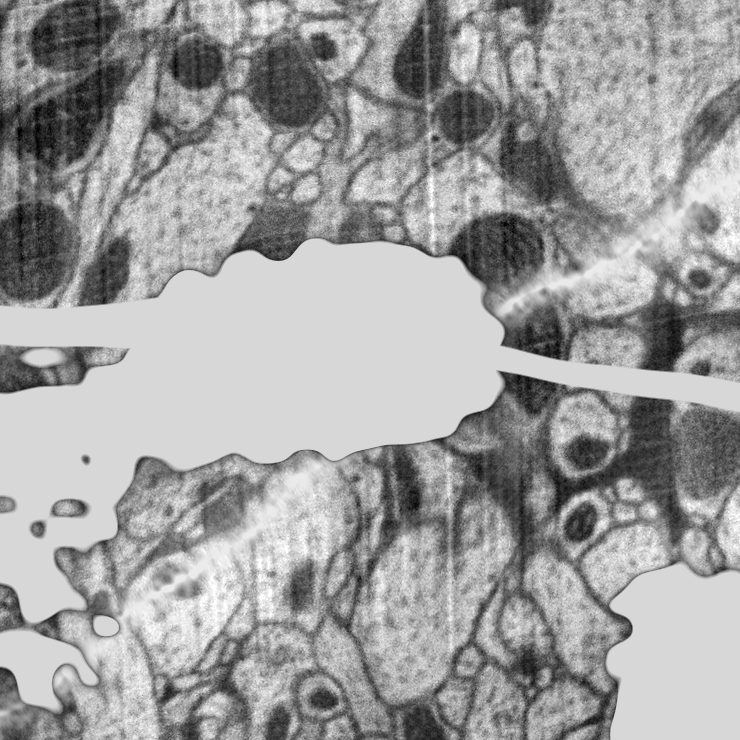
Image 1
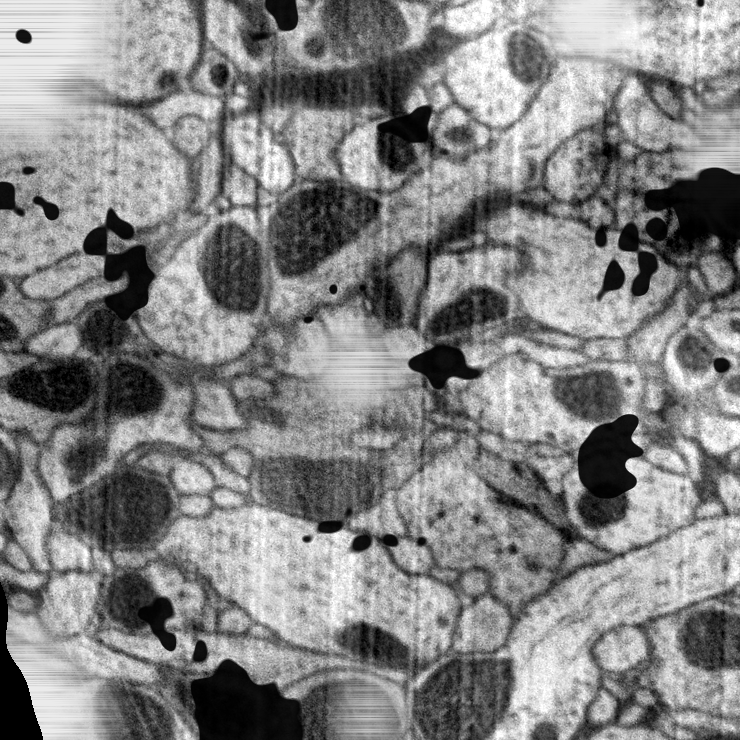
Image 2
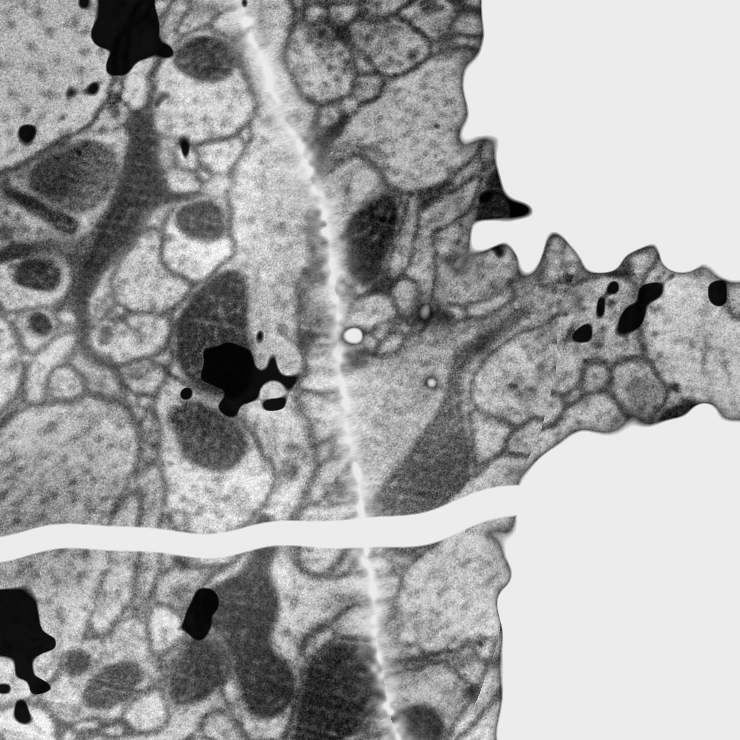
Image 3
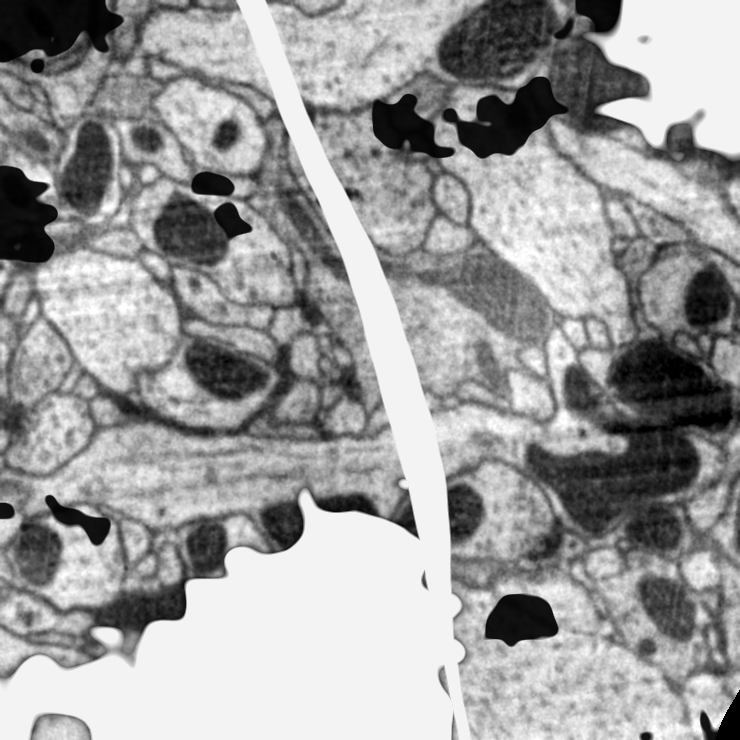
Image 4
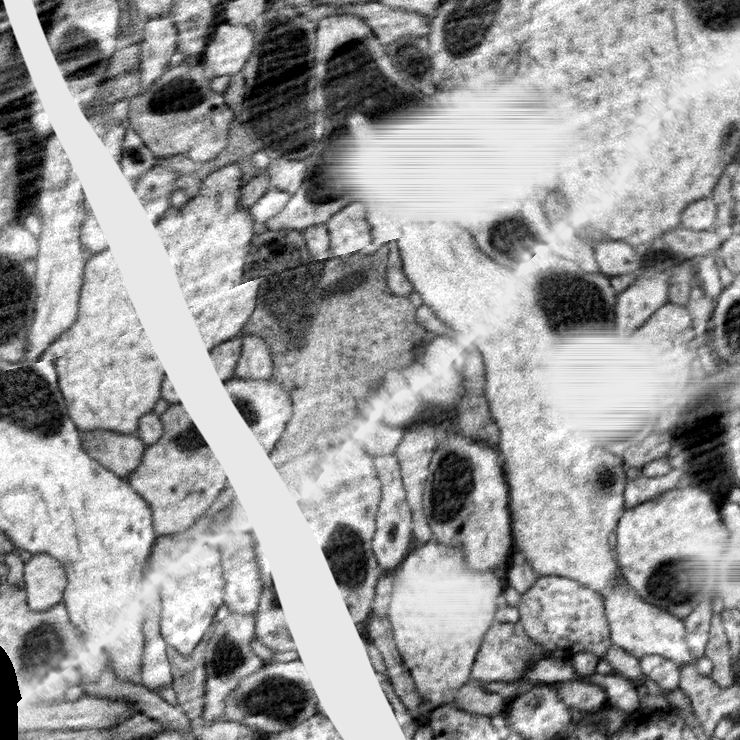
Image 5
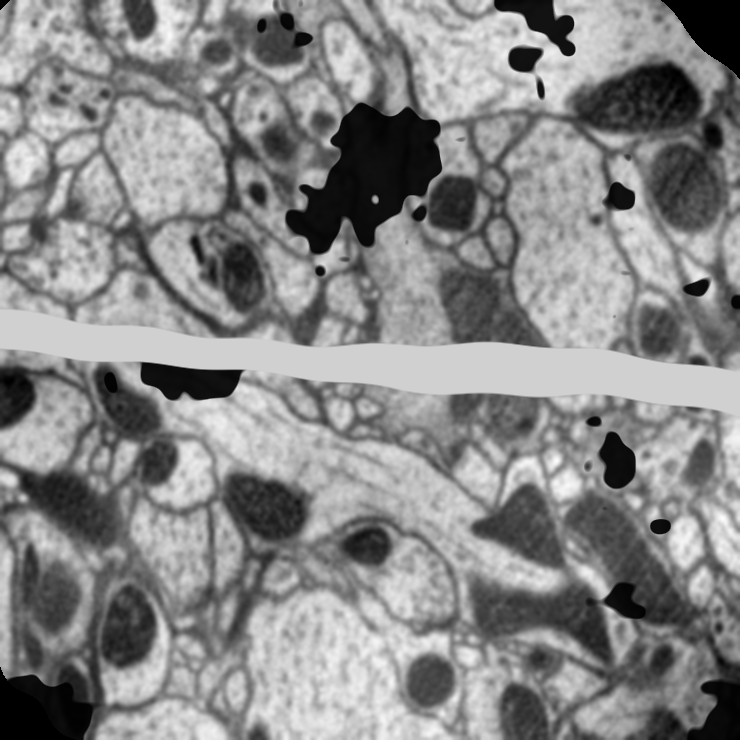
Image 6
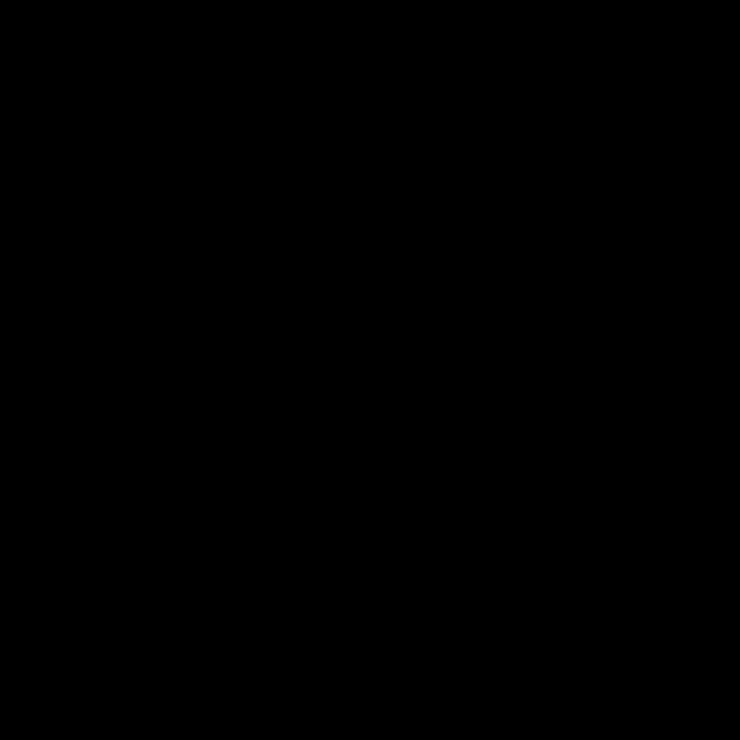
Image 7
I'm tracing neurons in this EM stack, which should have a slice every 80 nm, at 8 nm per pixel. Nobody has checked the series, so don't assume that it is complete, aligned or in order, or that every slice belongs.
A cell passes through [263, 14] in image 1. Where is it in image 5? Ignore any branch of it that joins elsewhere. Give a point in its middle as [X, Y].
[234, 45]

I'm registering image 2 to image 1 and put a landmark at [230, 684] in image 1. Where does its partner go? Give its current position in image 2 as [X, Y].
[698, 441]

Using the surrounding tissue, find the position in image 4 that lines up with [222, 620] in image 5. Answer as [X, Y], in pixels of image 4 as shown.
[179, 150]

